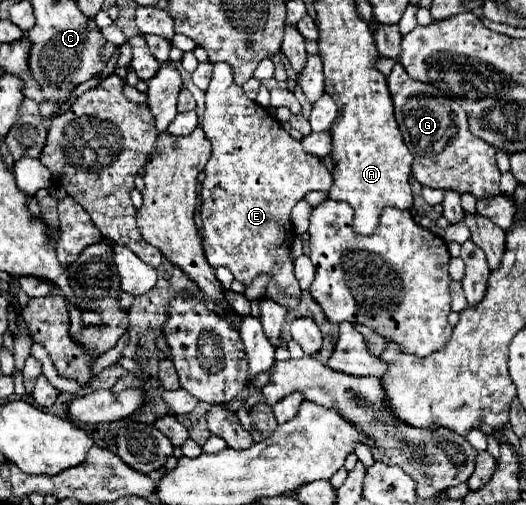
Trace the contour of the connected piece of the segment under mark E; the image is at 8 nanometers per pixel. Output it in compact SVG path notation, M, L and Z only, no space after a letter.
M229 63L213 65L201 127L213 145L201 189L203 243L209 265L227 267L243 285L249 285L257 273L273 273L275 283L269 283L267 295L287 309L295 309L301 289L293 275L289 251L293 241L289 213L305 193L327 193L333 183L331 171L317 155L303 153L303 147L279 121L265 107L251 101L243 87L233 83Z

